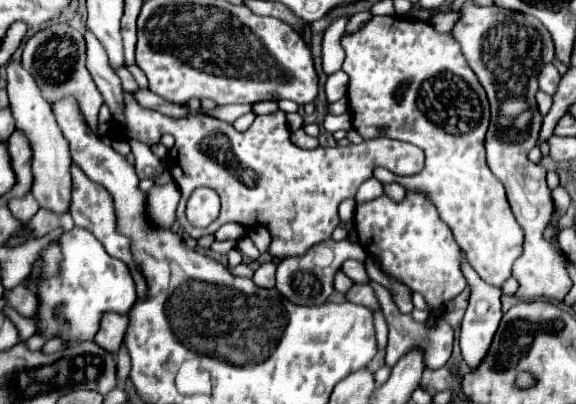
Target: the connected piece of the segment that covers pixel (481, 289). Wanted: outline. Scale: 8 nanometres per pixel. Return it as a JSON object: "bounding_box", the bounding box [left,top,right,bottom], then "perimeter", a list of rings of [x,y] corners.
{"bounding_box":[460,258,502,368],"perimeter":[[[466,258],[462,260],[462,270],[466,272],[466,278],[470,282],[470,288],[472,288],[472,294],[470,294],[470,304],[468,304],[468,310],[464,314],[464,320],[462,320],[462,332],[460,332],[460,348],[462,348],[462,356],[464,360],[468,362],[470,368],[476,368],[480,362],[482,362],[482,356],[486,356],[488,348],[490,348],[490,342],[494,338],[494,332],[500,324],[500,318],[502,318],[502,310],[500,310],[500,288],[494,288],[486,282],[480,280],[480,276],[472,270],[472,266],[466,262]]]}

